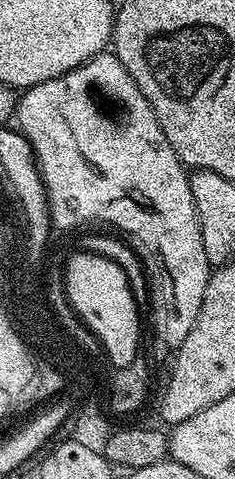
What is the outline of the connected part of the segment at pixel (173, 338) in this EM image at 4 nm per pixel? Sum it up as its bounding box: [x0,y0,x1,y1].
[17,52,213,348]

